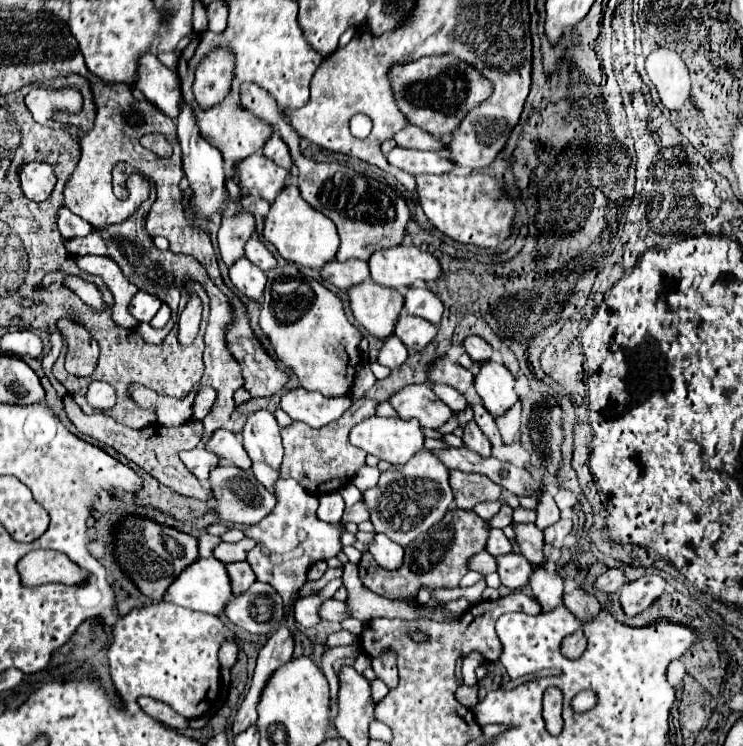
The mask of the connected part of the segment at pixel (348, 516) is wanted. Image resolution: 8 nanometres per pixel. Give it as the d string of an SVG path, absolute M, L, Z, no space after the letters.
M359 500L355 506L351 506L351 508L345 508L345 514L343 514L343 524L345 522L365 522L365 520L369 520L369 508L365 508L365 502L363 500Z

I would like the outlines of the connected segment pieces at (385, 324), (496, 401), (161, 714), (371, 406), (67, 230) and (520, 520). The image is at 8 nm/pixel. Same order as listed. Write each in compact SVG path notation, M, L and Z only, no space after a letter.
M365 280L363 284L357 284L349 290L349 298L355 320L363 324L369 334L379 340L393 336L397 318L403 310L403 294L399 290Z
M493 360L479 364L479 368L481 370L475 376L475 390L487 412L497 420L519 400L515 392L515 378L505 366Z
M139 698L137 700L139 706L153 718L161 720L163 724L171 726L171 728L177 728L177 730L185 730L187 728L187 720L183 716L179 716L171 706L159 702L159 700L153 700L153 698Z
M361 398L353 402L353 406L333 424L327 424L325 428L309 428L305 422L293 422L293 426L283 428L283 466L281 466L281 478L295 478L307 492L313 496L323 496L333 490L339 490L347 486L353 478L353 474L365 466L365 454L361 448L353 446L349 442L349 432L355 424L361 420L375 416L377 402L369 398Z
M61 208L59 210L57 224L59 224L59 230L61 230L61 234L65 238L71 238L71 236L87 236L87 232L93 232L93 226L89 222L85 222L79 216L75 216L67 208Z
M515 508L513 510L513 522L515 524L529 524L529 522L535 522L535 512L531 510L525 510L525 508Z

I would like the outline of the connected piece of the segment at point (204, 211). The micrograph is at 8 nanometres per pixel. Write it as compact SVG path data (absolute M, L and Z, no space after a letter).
M181 100L181 112L177 114L175 118L175 126L177 126L177 140L183 148L183 170L185 170L185 176L189 178L191 182L191 188L193 188L193 208L195 212L199 212L201 216L211 216L213 212L221 210L223 202L225 202L225 172L223 172L223 158L221 158L221 152L217 148L213 148L199 132L199 126L195 122L195 114L193 114L193 108L191 104L187 104L185 100Z

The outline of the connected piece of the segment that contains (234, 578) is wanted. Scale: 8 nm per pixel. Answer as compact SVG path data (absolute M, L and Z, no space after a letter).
M235 562L235 564L227 564L227 572L231 578L231 586L233 586L233 594L241 594L247 592L251 588L251 584L255 582L255 574L249 568L247 562Z

